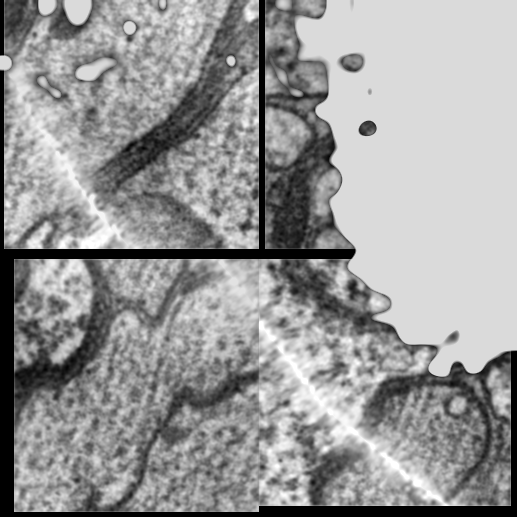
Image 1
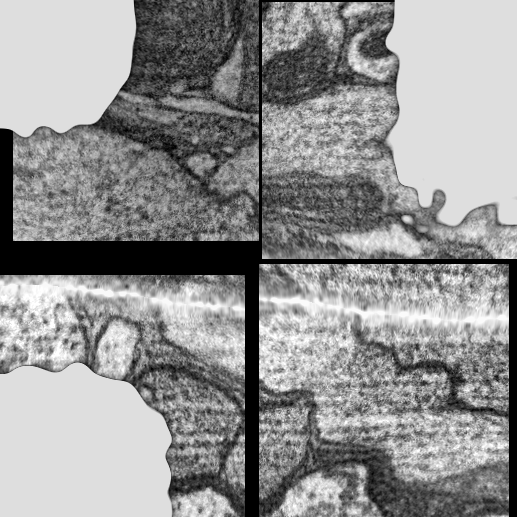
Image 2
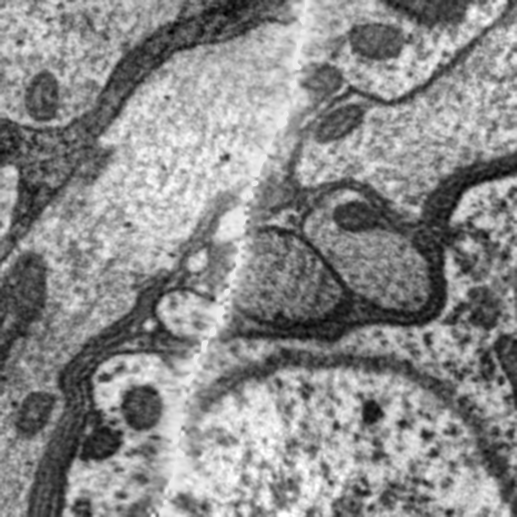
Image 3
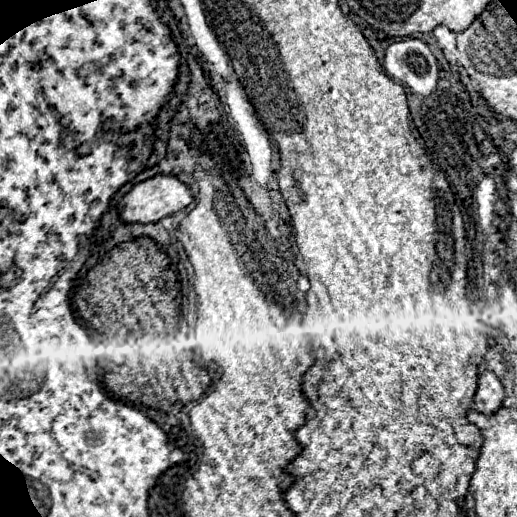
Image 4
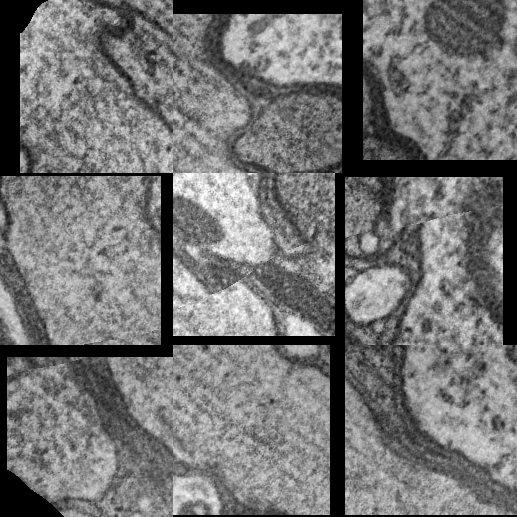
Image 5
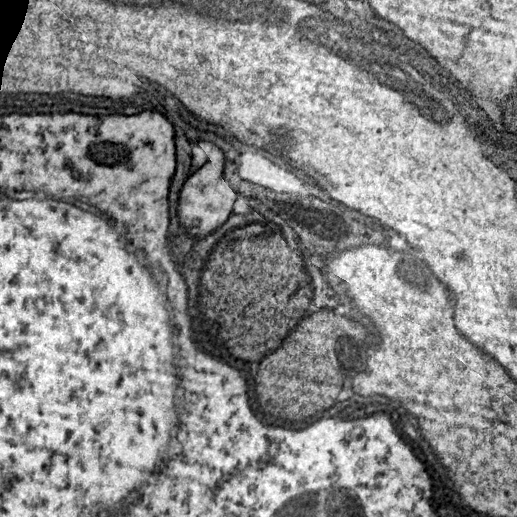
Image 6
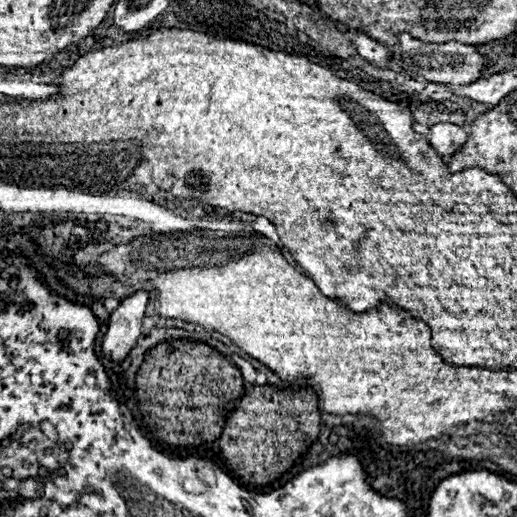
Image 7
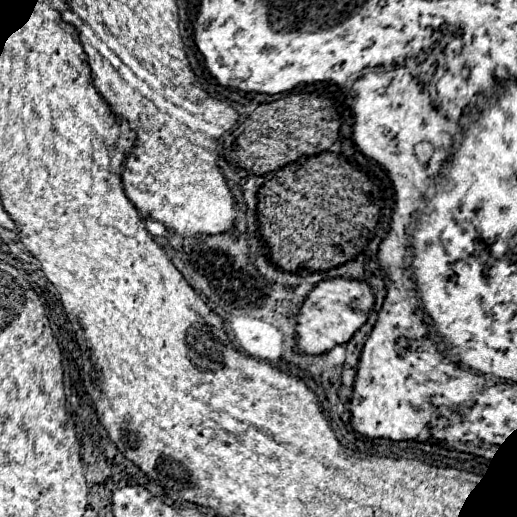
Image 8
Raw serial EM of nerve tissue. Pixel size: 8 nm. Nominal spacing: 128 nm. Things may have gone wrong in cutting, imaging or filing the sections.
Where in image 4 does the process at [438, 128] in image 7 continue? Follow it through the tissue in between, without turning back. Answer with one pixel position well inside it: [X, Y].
[489, 400]

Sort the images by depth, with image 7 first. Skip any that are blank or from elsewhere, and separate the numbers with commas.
7, 4, 2, 5, 1, 8, 6, 3

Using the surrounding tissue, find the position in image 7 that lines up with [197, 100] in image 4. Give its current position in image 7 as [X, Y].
[80, 233]

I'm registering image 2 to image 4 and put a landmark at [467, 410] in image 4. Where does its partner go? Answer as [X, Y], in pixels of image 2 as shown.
[196, 186]

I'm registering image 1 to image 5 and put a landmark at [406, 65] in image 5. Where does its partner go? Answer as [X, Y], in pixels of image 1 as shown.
[294, 439]

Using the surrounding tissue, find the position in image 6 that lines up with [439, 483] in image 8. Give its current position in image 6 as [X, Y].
[45, 81]

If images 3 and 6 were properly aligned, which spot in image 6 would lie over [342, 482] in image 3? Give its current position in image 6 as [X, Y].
[92, 368]

